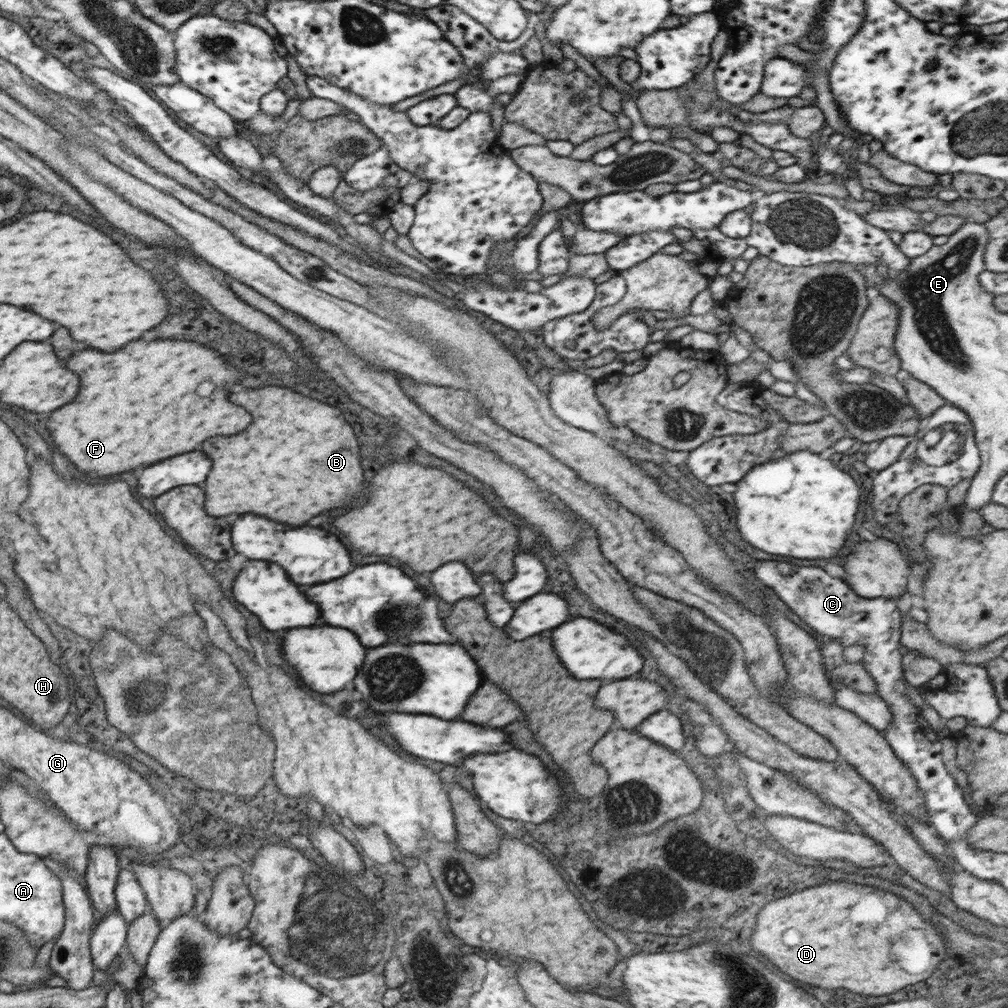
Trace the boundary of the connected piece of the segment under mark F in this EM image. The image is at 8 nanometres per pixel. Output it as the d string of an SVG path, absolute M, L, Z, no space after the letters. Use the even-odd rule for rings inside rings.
M132 342L132 348L124 346L124 350L110 354L86 350L74 354L66 366L80 374L80 386L84 386L84 390L76 402L70 402L56 410L56 414L50 414L46 428L58 450L84 474L94 472L102 478L128 472L138 466L150 466L158 460L196 450L208 436L232 436L244 430L230 428L230 424L246 426L250 422L242 408L228 406L228 402L220 398L224 396L224 384L236 382L240 372L222 362L214 350L196 342ZM208 358L214 392L208 394L206 400L206 396L196 394L194 378L198 388L208 382ZM210 396L216 396L218 402L212 402ZM210 402L212 406L200 406Z

